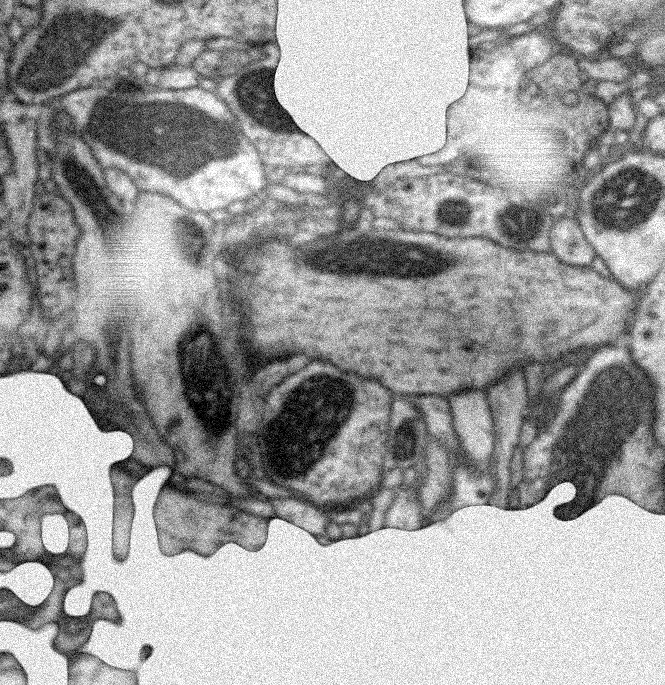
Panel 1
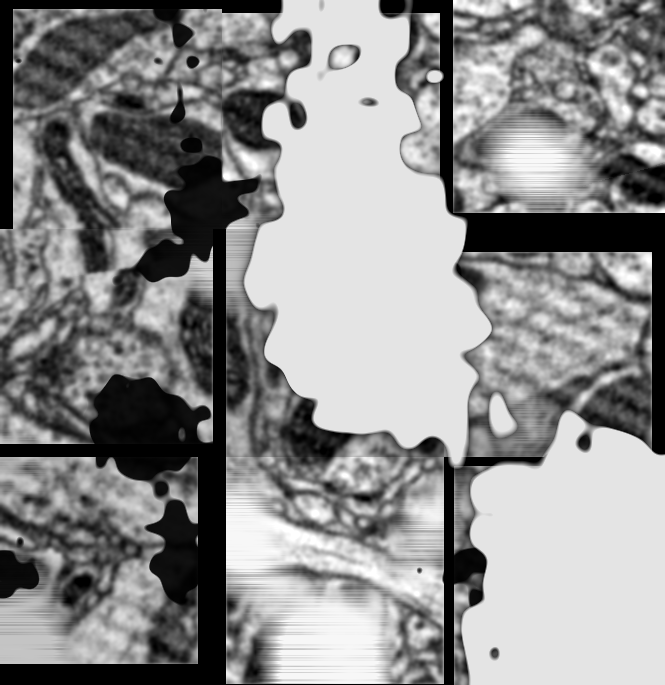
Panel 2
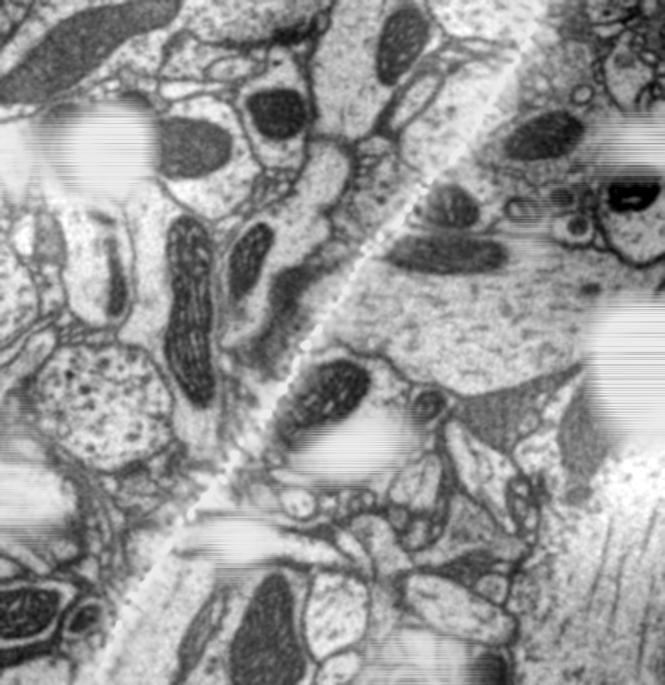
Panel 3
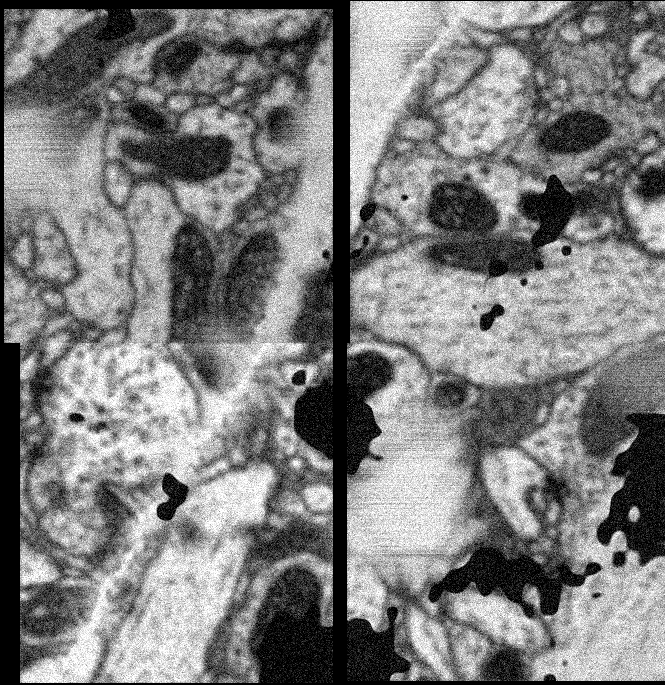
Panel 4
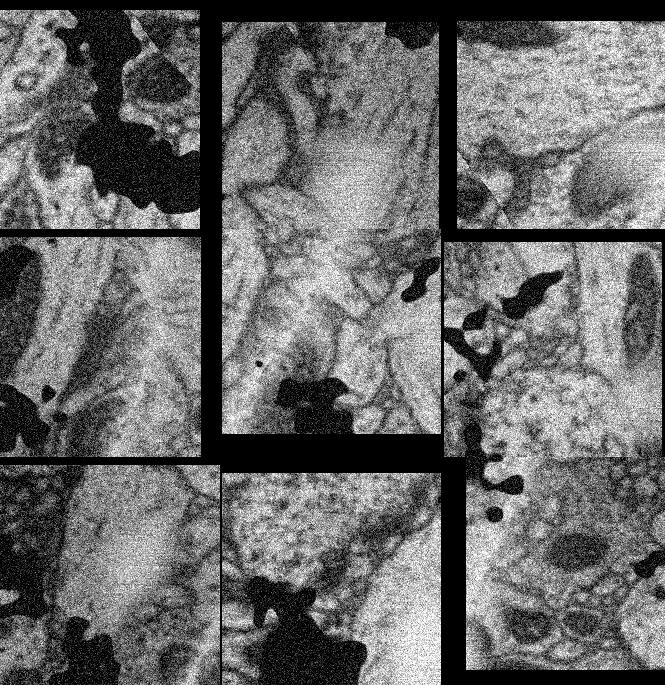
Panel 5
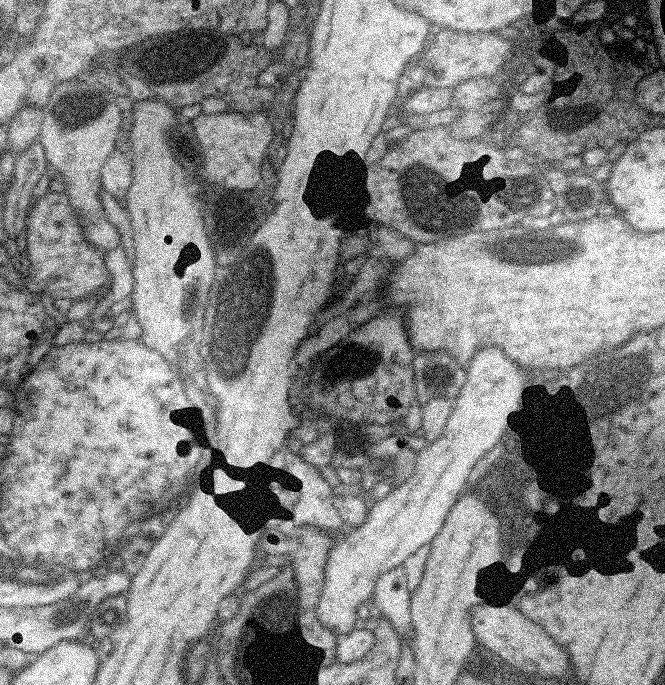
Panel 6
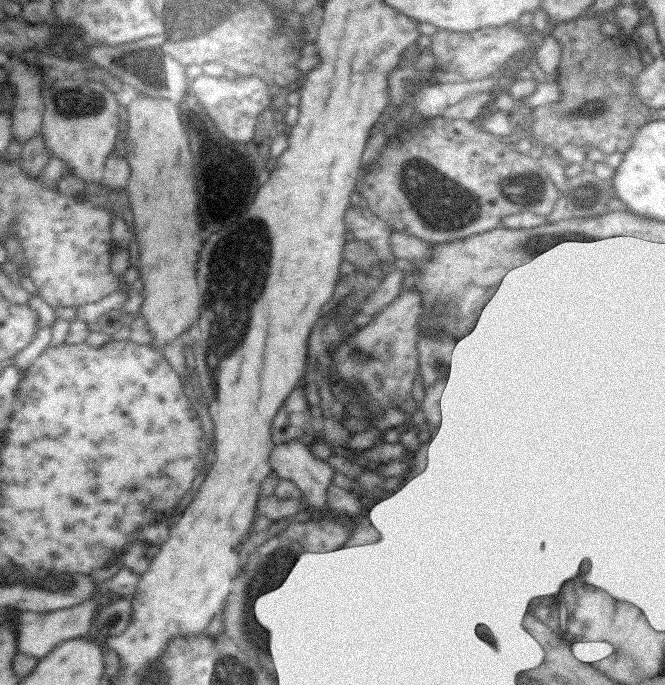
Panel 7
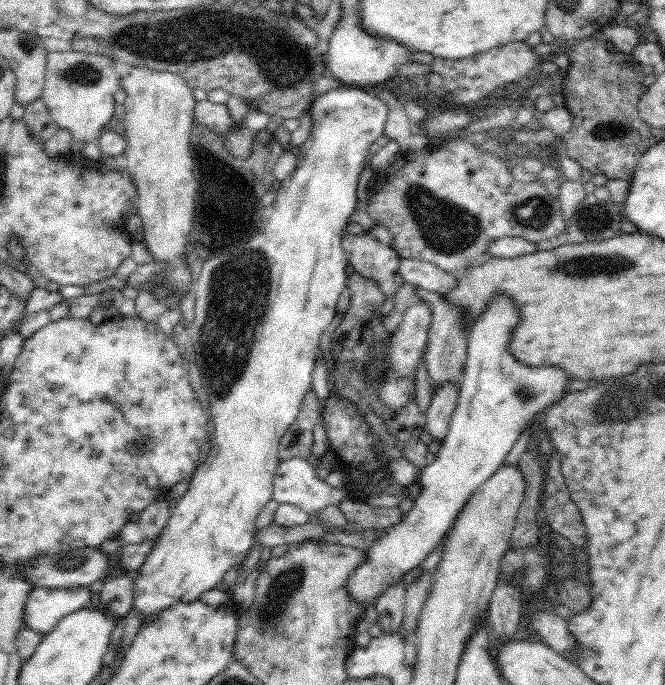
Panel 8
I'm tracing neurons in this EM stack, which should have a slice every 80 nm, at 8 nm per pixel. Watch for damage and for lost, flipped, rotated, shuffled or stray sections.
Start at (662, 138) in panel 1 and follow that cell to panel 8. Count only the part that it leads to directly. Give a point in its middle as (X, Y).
(659, 106)

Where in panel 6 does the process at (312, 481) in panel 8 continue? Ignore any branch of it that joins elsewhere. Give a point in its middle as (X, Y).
(316, 508)

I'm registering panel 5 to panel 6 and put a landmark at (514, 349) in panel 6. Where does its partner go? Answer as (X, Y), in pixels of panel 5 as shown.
(518, 131)

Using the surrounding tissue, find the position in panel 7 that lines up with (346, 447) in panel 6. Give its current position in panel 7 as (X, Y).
(346, 442)

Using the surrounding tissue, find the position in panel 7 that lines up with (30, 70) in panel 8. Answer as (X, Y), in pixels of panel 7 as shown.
(31, 93)

